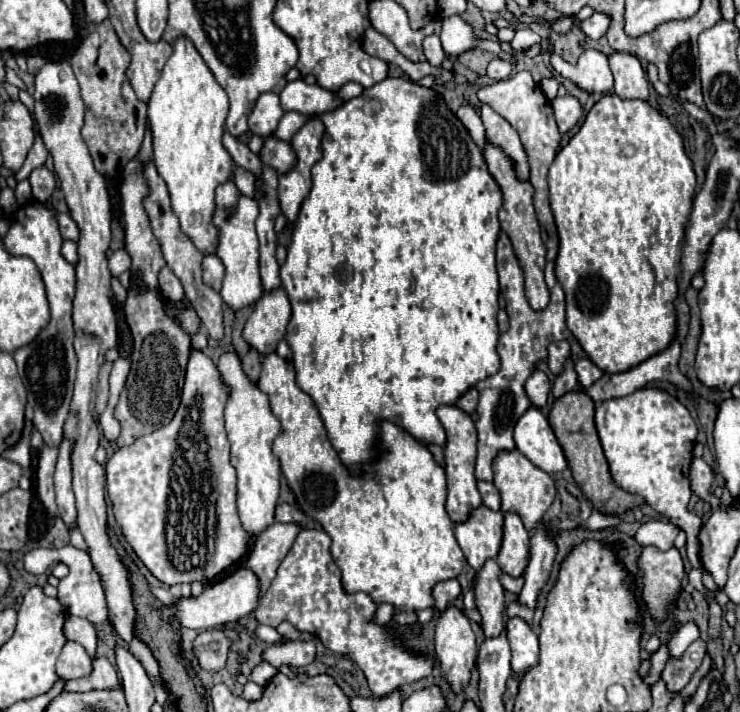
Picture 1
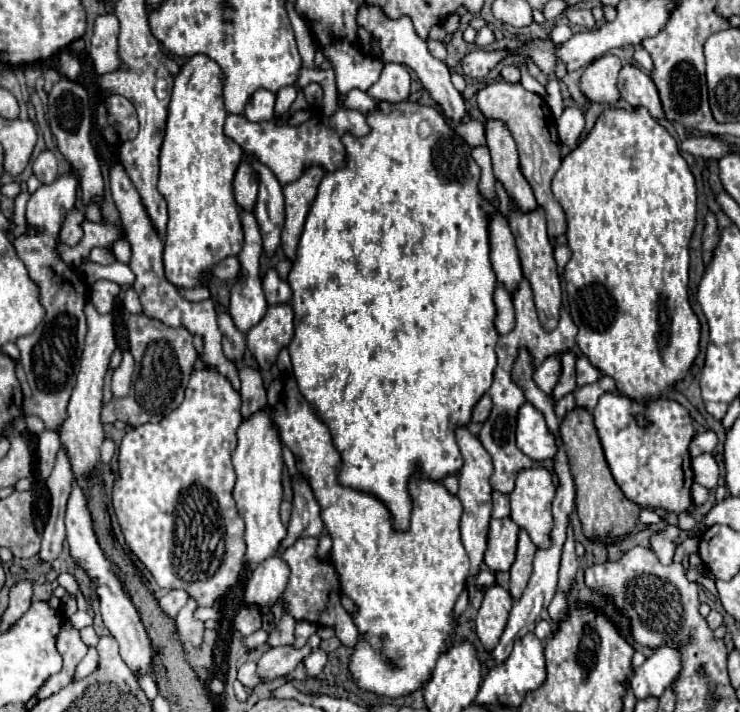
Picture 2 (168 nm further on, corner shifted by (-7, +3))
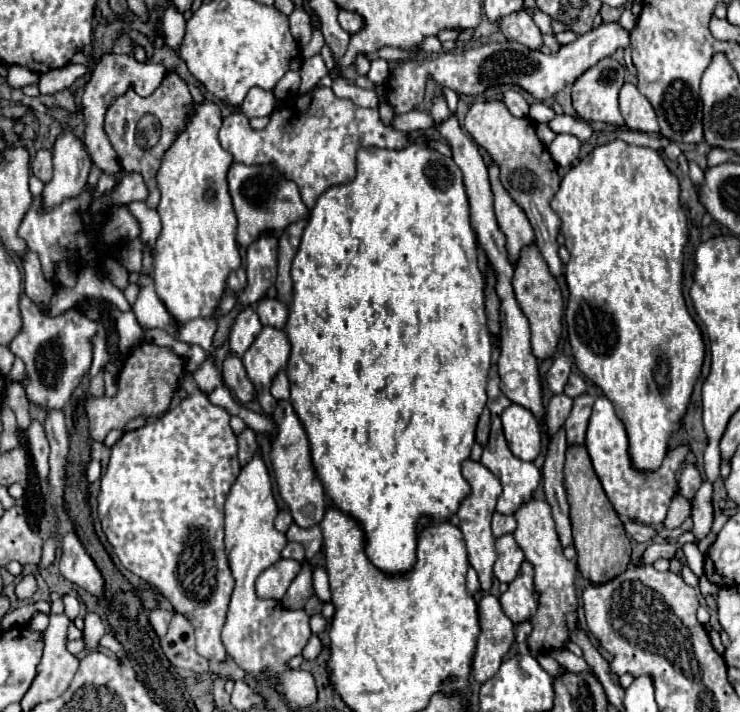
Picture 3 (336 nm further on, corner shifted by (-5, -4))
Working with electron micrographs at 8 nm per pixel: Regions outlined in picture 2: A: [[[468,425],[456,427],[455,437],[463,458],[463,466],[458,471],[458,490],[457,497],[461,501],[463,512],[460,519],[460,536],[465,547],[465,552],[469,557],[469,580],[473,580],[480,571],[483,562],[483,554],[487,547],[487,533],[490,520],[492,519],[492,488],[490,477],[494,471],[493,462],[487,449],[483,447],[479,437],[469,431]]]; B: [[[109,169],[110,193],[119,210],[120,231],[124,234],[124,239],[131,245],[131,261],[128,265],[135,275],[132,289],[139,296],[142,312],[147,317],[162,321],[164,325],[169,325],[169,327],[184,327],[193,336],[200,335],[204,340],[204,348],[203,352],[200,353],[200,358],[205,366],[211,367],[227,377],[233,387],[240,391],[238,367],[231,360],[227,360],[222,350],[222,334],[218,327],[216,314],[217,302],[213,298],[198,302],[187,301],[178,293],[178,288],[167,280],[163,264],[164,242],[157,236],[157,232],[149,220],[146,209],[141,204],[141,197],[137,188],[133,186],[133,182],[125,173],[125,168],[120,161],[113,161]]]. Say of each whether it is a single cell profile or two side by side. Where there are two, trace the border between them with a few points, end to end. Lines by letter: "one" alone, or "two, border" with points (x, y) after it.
A: one
B: one

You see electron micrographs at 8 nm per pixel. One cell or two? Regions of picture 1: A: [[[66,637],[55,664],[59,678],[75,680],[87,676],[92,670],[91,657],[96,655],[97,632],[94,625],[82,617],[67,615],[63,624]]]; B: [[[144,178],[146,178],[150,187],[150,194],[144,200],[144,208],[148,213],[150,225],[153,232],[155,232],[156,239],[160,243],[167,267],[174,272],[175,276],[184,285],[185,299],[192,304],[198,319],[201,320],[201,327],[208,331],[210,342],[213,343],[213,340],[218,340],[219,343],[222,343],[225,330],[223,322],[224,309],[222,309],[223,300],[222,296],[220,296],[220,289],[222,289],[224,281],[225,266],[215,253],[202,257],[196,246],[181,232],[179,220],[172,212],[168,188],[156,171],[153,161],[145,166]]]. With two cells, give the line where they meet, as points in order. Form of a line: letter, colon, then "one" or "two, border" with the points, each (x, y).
A: two, border (67, 641), (76, 641), (91, 656)
B: two, border (203, 257), (201, 260), (202, 280), (219, 293)

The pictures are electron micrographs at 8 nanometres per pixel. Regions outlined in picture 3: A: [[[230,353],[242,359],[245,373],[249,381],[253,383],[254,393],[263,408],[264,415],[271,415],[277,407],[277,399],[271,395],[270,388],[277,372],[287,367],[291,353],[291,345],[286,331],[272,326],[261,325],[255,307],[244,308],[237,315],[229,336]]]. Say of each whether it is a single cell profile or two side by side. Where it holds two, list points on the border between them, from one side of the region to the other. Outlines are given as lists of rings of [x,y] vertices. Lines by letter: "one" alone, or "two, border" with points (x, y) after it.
A: two, border (264, 327), (244, 352), (242, 358)

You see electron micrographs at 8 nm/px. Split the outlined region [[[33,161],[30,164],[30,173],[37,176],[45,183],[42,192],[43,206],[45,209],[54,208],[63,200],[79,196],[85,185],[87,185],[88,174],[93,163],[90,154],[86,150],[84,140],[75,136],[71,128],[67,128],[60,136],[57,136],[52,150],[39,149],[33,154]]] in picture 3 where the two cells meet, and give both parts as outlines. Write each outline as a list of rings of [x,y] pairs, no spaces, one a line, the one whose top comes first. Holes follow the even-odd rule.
[[[67,128],[52,146],[53,177],[42,192],[45,209],[54,208],[63,200],[79,196],[87,185],[93,163],[84,140]]]
[[[39,149],[33,154],[33,161],[30,164],[30,173],[37,176],[41,182],[48,184],[53,177],[52,151]]]

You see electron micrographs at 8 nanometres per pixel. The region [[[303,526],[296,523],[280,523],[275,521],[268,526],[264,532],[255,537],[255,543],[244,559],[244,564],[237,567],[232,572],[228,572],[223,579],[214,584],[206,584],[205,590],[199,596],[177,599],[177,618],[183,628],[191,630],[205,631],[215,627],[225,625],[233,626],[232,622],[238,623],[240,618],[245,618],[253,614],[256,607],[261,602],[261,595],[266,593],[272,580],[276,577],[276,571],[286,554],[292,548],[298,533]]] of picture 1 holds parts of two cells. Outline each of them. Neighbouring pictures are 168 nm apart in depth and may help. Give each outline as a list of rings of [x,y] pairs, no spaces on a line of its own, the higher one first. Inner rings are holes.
[[[275,521],[254,538],[255,543],[244,559],[244,565],[258,576],[261,595],[270,587],[278,567],[302,529],[303,526],[296,523]]]
[[[242,564],[232,572],[228,572],[223,579],[214,584],[206,584],[205,590],[199,596],[177,599],[178,608],[176,610],[177,618],[183,628],[191,630],[205,631],[212,630],[215,627],[225,625],[233,626],[232,622],[238,623],[240,618],[245,618],[253,614],[256,607],[261,602],[260,582],[255,572]]]

